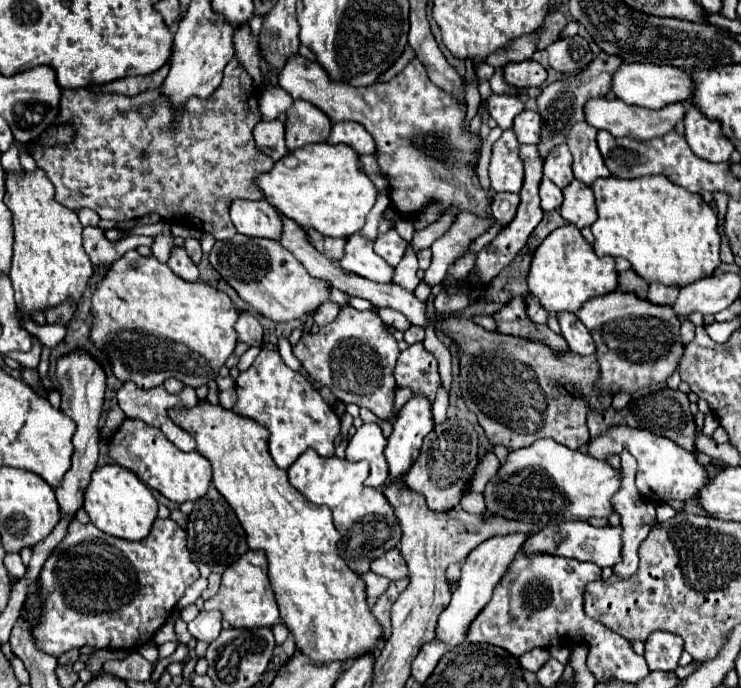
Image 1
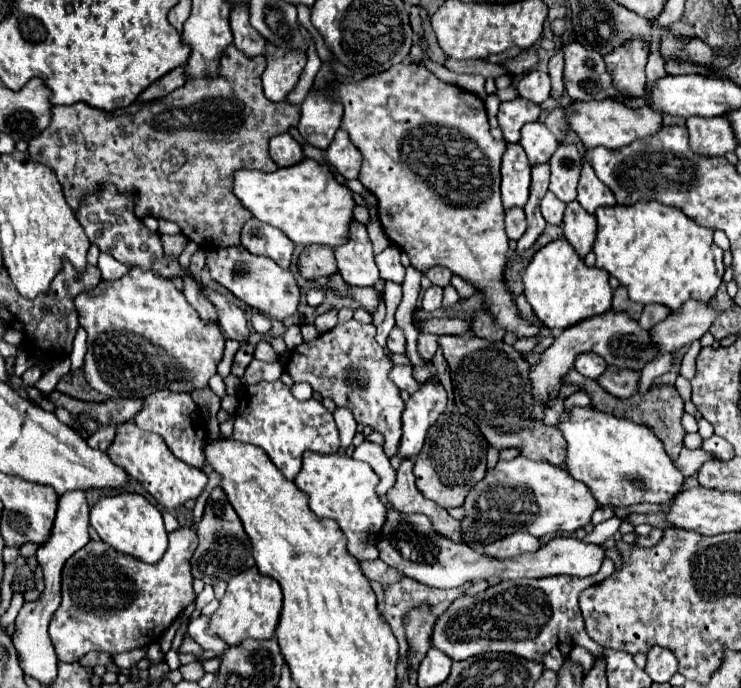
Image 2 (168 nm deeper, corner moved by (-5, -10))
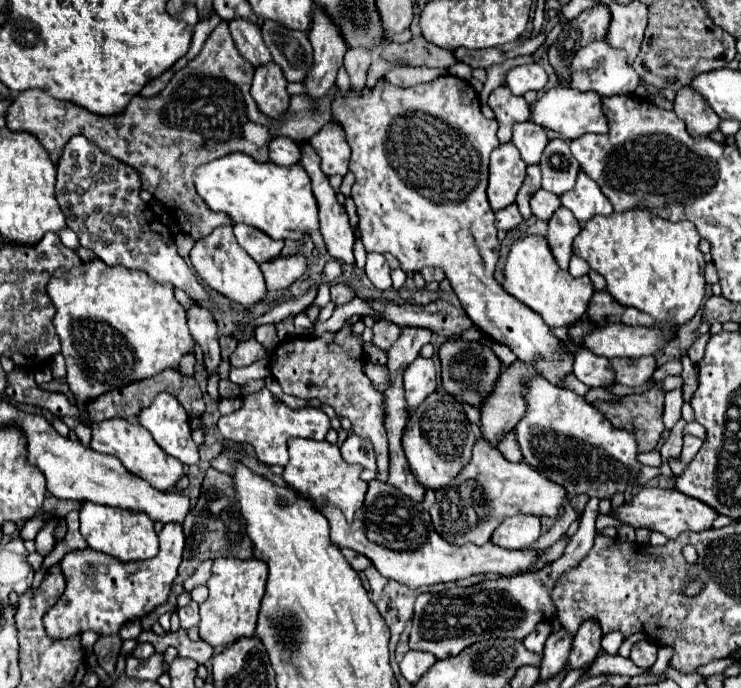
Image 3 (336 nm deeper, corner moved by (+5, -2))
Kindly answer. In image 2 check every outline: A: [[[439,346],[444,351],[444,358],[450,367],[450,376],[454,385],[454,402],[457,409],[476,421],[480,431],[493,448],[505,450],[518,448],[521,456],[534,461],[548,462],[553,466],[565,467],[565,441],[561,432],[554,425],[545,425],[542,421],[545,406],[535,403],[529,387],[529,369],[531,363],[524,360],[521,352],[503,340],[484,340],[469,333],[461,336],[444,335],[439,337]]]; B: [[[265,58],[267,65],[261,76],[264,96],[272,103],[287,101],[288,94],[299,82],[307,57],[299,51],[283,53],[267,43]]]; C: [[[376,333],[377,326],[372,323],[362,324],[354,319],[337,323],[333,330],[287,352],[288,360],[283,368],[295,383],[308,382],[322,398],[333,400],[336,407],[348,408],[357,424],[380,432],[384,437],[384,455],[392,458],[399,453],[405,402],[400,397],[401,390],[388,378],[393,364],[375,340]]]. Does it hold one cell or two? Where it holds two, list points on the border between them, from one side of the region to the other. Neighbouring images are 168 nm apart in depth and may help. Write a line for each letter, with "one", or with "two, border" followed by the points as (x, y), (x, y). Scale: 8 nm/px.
A: one
B: one
C: one

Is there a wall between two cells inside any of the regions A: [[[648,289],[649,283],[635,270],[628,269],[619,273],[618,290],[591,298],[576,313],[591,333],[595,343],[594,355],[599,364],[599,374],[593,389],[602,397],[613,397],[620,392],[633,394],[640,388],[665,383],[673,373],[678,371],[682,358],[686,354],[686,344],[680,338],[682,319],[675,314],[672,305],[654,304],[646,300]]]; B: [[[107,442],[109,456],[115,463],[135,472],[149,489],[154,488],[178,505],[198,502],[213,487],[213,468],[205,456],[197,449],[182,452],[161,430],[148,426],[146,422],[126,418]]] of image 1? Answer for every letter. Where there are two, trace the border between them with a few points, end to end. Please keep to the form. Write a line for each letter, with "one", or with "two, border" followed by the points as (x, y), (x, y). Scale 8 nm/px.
A: two, border (618, 290), (633, 292), (645, 299)
B: one

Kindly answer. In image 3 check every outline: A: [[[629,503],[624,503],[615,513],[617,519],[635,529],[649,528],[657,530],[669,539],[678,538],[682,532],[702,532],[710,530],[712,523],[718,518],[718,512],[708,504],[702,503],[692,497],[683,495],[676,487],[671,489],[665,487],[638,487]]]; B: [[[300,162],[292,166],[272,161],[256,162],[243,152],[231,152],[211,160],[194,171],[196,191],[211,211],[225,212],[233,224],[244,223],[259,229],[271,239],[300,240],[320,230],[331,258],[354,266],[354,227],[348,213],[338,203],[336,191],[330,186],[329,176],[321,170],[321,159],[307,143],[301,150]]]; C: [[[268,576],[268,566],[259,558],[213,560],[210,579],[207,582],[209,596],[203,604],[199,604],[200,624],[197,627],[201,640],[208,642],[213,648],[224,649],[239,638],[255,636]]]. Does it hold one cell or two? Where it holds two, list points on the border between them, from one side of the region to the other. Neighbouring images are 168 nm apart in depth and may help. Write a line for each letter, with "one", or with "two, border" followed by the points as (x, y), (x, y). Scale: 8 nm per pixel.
A: one
B: two, border (300, 162), (309, 175), (310, 186), (317, 203), (320, 229)
C: one

